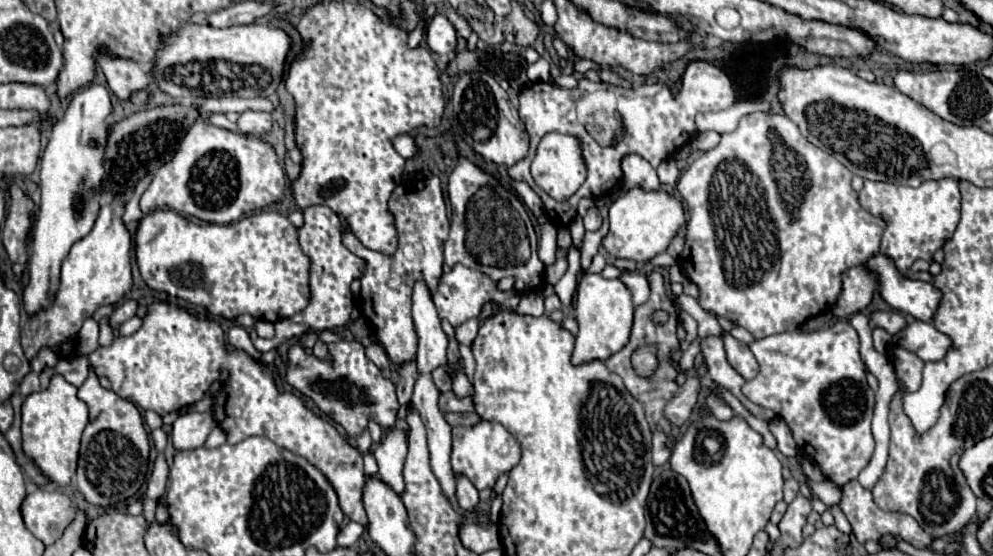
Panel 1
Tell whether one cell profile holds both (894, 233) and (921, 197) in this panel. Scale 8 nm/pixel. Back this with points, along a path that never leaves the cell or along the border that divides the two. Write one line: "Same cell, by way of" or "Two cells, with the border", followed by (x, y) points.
Same cell, by way of (911, 218)

